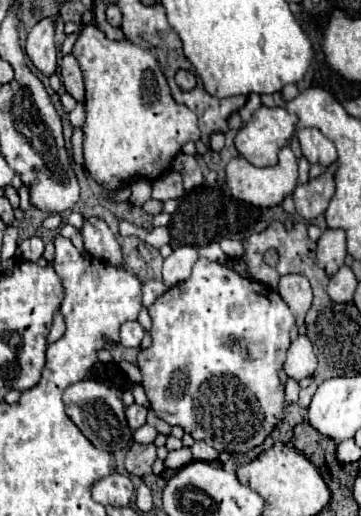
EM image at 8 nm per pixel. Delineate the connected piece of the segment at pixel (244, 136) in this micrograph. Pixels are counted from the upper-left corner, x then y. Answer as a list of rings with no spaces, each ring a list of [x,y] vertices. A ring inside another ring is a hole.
[[[260,107],[234,137],[238,153],[256,167],[276,165],[276,153],[288,145],[296,115],[284,107]]]

